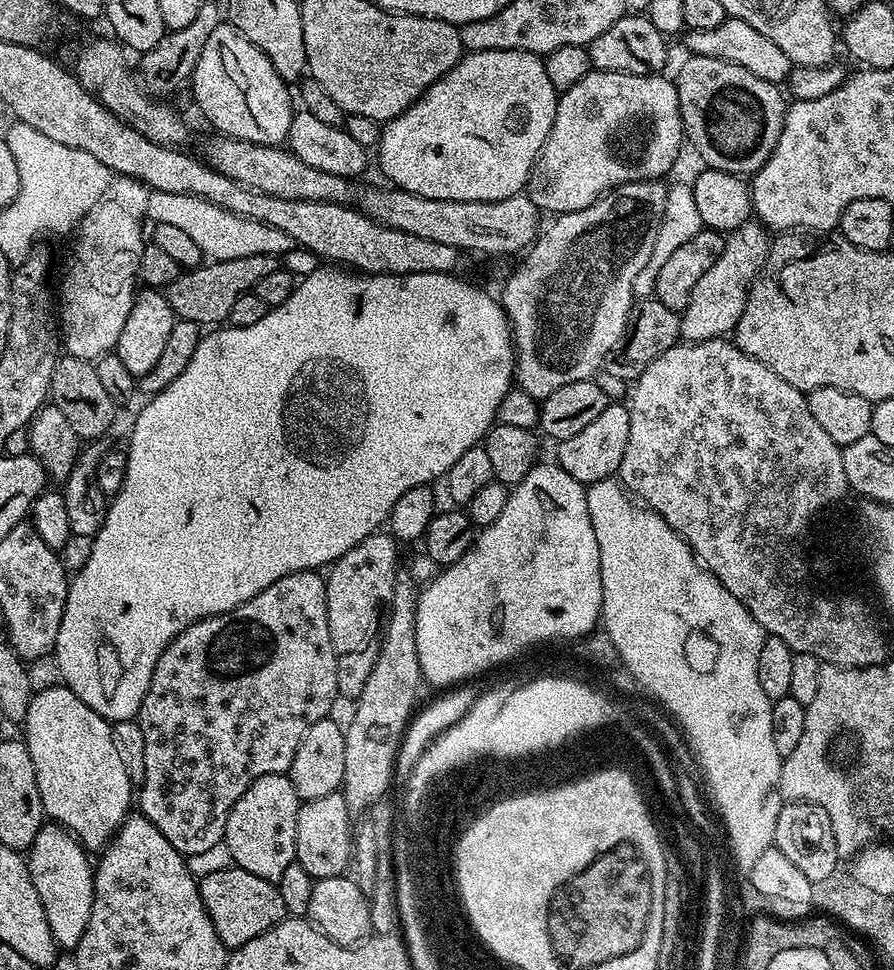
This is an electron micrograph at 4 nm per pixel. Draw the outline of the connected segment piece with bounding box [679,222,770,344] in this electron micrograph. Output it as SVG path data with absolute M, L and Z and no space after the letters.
M759 222L743 224L727 233L724 245L714 258L710 270L698 278L690 302L686 302L680 317L680 336L685 341L697 344L703 340L718 340L727 337L735 329L742 310L746 310L748 291L760 275L770 247L770 232Z

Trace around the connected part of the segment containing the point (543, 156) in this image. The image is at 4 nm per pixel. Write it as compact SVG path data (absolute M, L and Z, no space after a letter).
M593 70L586 74L586 78L582 78L582 82L574 82L574 86L570 86L570 90L559 93L552 129L548 135L548 140L544 143L544 148L540 151L539 157L532 169L532 175L528 177L526 185L527 197L532 200L534 206L541 213L563 214L565 212L573 212L574 210L582 210L600 199L601 196L619 189L621 184L639 184L642 180L655 181L657 178L664 178L660 176L666 175L671 170L672 163L680 156L680 143L683 145L686 140L684 123L680 117L680 103L678 102L676 85L669 77L668 80L666 77L667 75L664 74L639 76L638 74L598 72Z

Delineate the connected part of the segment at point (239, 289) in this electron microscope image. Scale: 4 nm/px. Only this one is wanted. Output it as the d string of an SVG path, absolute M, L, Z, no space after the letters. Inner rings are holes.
M275 256L204 262L198 268L181 271L180 276L168 284L168 302L179 319L189 320L201 326L220 326L227 321L234 302L238 302L242 294L253 291L256 284L262 282L262 278L266 278L266 274L270 274L277 267L278 260Z

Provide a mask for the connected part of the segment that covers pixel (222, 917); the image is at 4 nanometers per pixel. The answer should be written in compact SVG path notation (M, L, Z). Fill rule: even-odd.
M235 866L218 869L205 875L199 881L200 897L208 913L212 915L214 926L228 949L240 948L250 938L258 938L266 930L285 919L286 909L279 887L271 880L258 878L250 870Z

